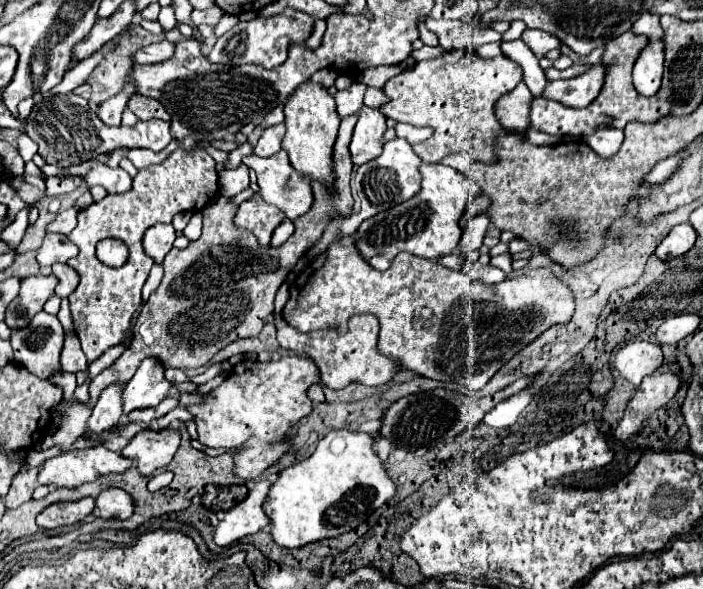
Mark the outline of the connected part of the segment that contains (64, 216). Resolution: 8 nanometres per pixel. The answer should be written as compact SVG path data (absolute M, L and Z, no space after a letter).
M69 208L69 210L63 210L57 214L57 218L47 226L47 232L63 232L63 234L69 234L73 228L75 228L75 222L77 222L77 208Z

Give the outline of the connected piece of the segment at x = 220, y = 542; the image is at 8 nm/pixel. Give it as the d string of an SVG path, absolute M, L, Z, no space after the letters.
M259 480L249 490L247 498L239 502L235 508L219 512L219 524L213 530L213 542L217 546L229 546L243 536L255 534L267 528L267 516L263 514L263 502L267 498L271 482Z

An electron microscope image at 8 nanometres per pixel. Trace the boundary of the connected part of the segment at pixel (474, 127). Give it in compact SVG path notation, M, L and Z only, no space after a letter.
M473 48L449 50L439 58L417 62L391 78L383 88L389 102L381 106L381 112L397 122L433 128L431 138L413 144L415 154L425 162L439 162L455 152L475 152L477 158L491 160L493 138L505 132L495 118L493 104L511 90L515 75L520 75L520 65L507 56L481 58Z

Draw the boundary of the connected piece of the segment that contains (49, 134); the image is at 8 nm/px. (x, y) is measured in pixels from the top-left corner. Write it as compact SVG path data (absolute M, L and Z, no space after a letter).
M35 94L35 106L25 124L27 136L37 142L37 154L53 166L75 166L87 160L93 160L101 154L111 154L117 148L149 148L153 152L163 150L171 140L169 122L163 120L147 120L137 122L135 126L119 126L111 128L103 124L95 112L91 112L85 104L85 98L75 94Z

